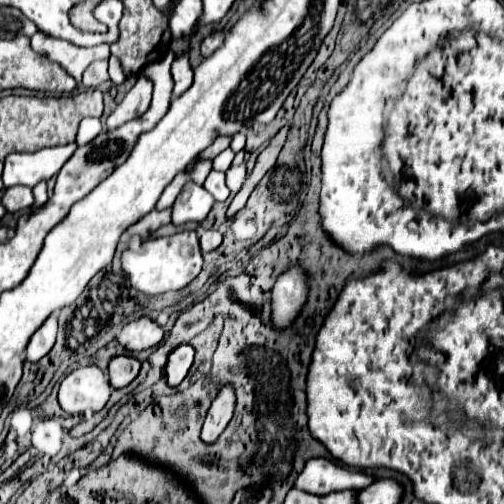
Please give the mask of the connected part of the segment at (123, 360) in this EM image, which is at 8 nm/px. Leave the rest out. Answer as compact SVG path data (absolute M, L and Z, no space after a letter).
M114 356L108 366L110 372L110 384L114 388L128 386L140 372L140 360L134 356Z

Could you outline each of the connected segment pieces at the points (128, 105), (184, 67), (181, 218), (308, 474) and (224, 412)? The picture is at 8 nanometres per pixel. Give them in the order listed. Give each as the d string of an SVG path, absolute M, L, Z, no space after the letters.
M140 76L138 82L134 84L134 88L124 96L124 100L108 116L108 130L114 130L128 120L140 118L148 110L150 98L152 98L152 82L146 80L144 76Z
M180 54L180 58L176 58L172 62L172 78L174 78L174 94L172 96L180 96L184 90L188 90L188 86L192 86L192 68L188 64L188 54Z
M188 182L172 206L172 224L180 226L186 222L202 222L212 210L212 204L214 198L204 188Z
M312 458L306 462L306 466L294 486L304 492L324 496L324 494L348 490L348 488L362 490L364 486L370 486L372 482L374 482L374 476L370 476L366 472L350 470L346 466L330 462L326 458Z
M226 384L218 392L218 396L214 398L214 402L212 402L210 410L208 410L208 416L204 420L204 426L202 426L202 440L204 442L214 442L224 432L224 428L232 420L234 406L236 406L234 386Z

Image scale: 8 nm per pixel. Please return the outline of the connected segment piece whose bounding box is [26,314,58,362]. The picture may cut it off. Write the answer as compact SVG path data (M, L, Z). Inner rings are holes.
M52 314L52 318L48 318L48 322L44 322L44 326L36 330L36 334L32 334L32 342L28 342L26 346L26 360L38 362L42 356L46 356L56 342L56 330L58 330L58 314Z

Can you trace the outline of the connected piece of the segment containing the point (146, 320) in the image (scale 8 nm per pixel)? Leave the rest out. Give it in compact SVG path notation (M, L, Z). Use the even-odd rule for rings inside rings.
M142 316L142 318L130 320L122 328L118 342L130 352L140 352L156 346L162 340L162 336L164 336L164 328L158 326L156 320L152 320L150 316Z

